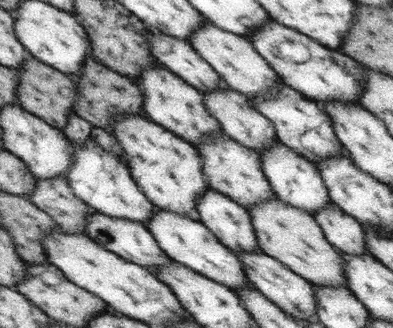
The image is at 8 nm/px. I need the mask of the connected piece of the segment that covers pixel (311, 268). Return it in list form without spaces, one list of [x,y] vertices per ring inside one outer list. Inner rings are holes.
[[[270,197],[267,201],[250,205],[246,209],[262,253],[279,260],[312,285],[347,288],[341,253],[326,240],[312,214],[285,203],[278,197]]]

